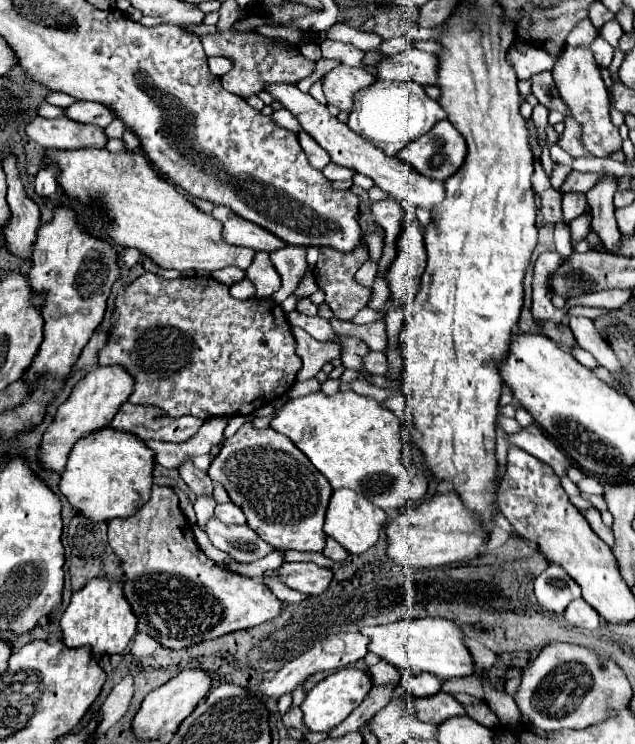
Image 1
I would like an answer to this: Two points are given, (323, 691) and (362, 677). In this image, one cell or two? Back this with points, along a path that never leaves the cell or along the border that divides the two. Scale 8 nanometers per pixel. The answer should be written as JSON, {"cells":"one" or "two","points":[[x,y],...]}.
{"cells":"one","points":[[341,687]]}

